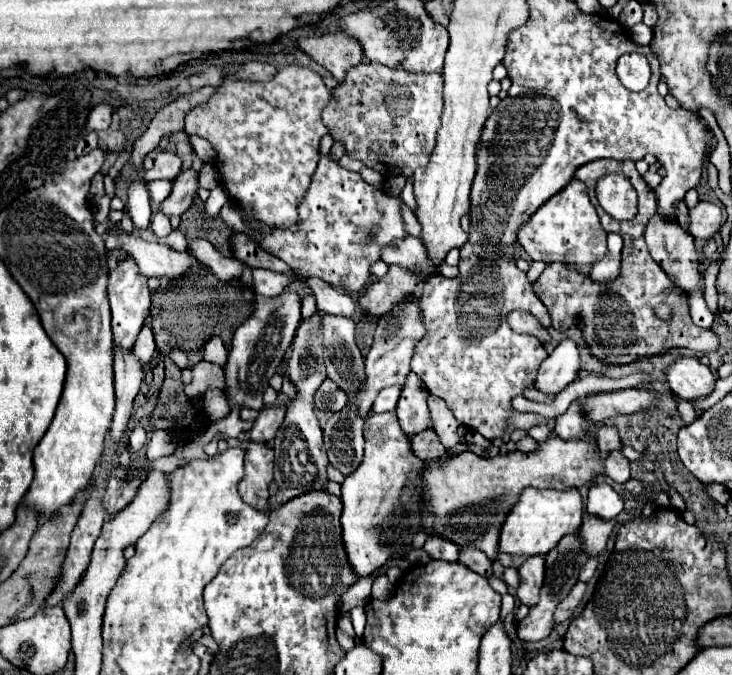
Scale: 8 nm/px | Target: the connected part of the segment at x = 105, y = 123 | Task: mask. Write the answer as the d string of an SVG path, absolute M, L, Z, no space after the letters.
M98 104L96 108L92 108L92 112L88 114L88 124L86 124L86 132L94 130L106 130L110 126L110 116L112 116L112 108L108 104Z

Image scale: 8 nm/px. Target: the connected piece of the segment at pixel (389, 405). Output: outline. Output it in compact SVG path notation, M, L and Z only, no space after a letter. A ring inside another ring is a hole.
M400 386L384 388L378 394L378 398L376 398L374 406L372 406L372 412L378 412L378 414L380 412L392 412L396 408L396 404L398 404L398 398L400 398Z

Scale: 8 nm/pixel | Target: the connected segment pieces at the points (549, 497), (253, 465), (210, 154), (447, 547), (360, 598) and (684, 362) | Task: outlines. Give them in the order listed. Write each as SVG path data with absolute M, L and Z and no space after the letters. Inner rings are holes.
M526 488L520 496L520 502L512 508L502 526L500 534L500 552L508 552L514 556L540 556L548 554L568 532L576 532L582 524L584 504L576 488L572 490L536 490Z
M248 442L246 446L246 474L238 484L240 498L250 506L268 508L268 486L272 482L274 452L268 444Z
M189 135L190 143L197 156L204 162L212 163L215 159L213 146L205 139L195 135Z
M430 536L424 544L424 550L428 552L428 556L432 560L444 560L444 562L456 562L460 548L456 544L452 544L450 540L440 540L438 536Z
M371 576L359 578L356 584L341 596L339 603L341 612L348 612L356 606L365 606L371 598L372 584Z
M680 358L668 368L668 382L672 392L688 402L696 402L714 392L714 374L698 358Z

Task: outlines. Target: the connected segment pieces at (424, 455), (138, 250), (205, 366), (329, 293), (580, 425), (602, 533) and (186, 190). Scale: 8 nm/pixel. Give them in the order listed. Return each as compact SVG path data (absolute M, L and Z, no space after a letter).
M424 430L416 436L412 436L412 452L416 452L416 456L420 456L420 460L424 460L424 462L448 456L448 450L442 446L436 432L432 432L432 430Z
M120 234L120 236L108 236L106 238L108 250L122 248L126 254L130 254L140 272L144 276L162 276L162 278L180 278L188 274L190 270L200 270L202 264L194 260L188 252L176 252L168 246L150 244L144 242L132 234Z
M203 360L193 367L193 380L184 386L184 392L189 398L195 398L203 395L208 388L222 390L224 386L224 368Z
M312 276L312 280L302 280L302 282L308 284L308 288L312 288L320 310L324 310L328 314L346 316L346 318L354 318L356 316L356 304L352 302L350 296L340 294L338 290L328 286L324 280L314 278L314 276Z
M576 400L576 402L572 402L570 404L570 408L568 408L568 412L566 414L562 414L560 418L556 418L556 422L554 422L554 432L556 434L560 434L562 438L576 438L578 434L582 434L582 430L586 428L588 424L586 424L586 420L584 420L584 414L582 414L582 410L580 410L580 402Z
M584 514L580 540L584 540L584 548L588 548L588 556L598 556L606 548L608 536L614 526L616 526L614 520L600 520L596 516Z
M192 168L182 170L180 176L176 176L174 180L172 194L160 204L160 212L164 212L166 216L182 216L190 208L196 192L198 192L198 172L194 172Z

